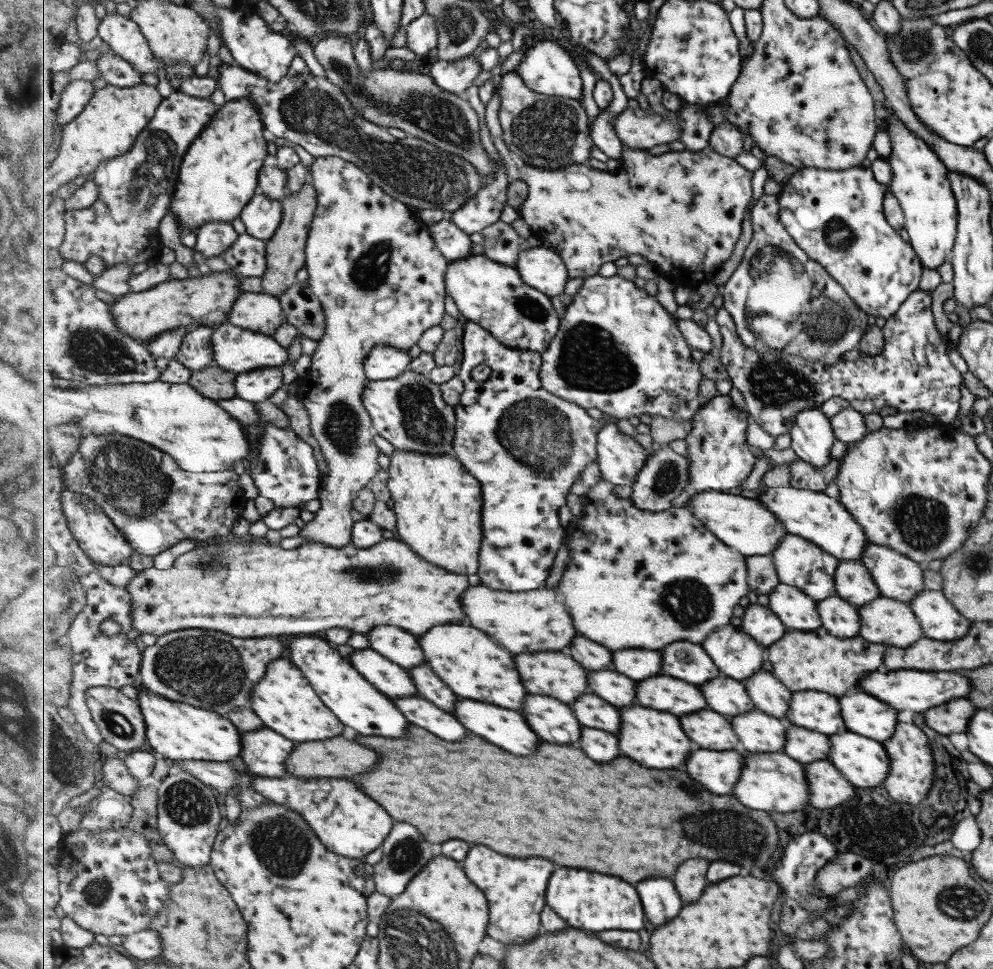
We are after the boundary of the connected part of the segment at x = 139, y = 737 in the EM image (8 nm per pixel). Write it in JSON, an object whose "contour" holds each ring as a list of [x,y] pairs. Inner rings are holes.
{"contour":[[[95,686],[87,690],[86,704],[104,740],[115,746],[121,756],[132,753],[132,750],[141,748],[148,741],[146,720],[138,699],[131,700],[117,688]]]}

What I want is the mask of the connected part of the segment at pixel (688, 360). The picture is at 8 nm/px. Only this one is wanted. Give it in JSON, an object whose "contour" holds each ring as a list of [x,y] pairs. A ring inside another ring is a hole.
{"contour":[[[618,274],[610,278],[605,276],[593,276],[585,279],[585,284],[581,290],[573,296],[570,304],[565,308],[561,319],[561,326],[555,338],[551,341],[549,348],[542,352],[543,364],[540,370],[540,377],[544,383],[544,387],[553,394],[559,395],[565,400],[576,402],[579,406],[587,408],[598,408],[603,413],[609,414],[617,419],[628,419],[631,417],[640,417],[643,414],[649,416],[661,416],[661,418],[669,418],[669,420],[683,420],[685,423],[693,423],[693,418],[699,414],[700,408],[704,407],[709,401],[703,401],[701,405],[701,397],[697,396],[699,392],[699,384],[701,384],[701,370],[699,362],[693,361],[691,354],[692,347],[684,337],[682,330],[678,326],[678,318],[671,314],[669,310],[663,308],[659,304],[657,297],[647,294],[647,290],[639,289],[635,286],[632,279],[627,280]]]}

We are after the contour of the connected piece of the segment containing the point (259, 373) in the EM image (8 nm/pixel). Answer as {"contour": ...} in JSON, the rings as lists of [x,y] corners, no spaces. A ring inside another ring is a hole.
{"contour":[[[263,367],[238,373],[236,378],[237,397],[253,403],[269,400],[281,386],[283,386],[282,367]]]}

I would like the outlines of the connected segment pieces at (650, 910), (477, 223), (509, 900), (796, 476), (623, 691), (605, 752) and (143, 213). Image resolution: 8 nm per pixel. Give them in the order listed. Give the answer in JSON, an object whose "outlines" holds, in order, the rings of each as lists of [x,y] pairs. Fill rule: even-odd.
{"outlines":[[[[657,876],[645,882],[639,882],[641,898],[645,902],[645,912],[655,926],[663,926],[673,920],[683,910],[683,900],[675,888],[673,878]]],[[[469,86],[467,90],[463,93],[463,96],[469,102],[469,105],[475,112],[477,112],[477,116],[479,116],[479,120],[481,120],[481,142],[483,142],[483,146],[485,146],[485,152],[491,160],[497,162],[499,166],[501,166],[501,172],[495,173],[495,180],[491,182],[491,184],[487,184],[487,186],[483,186],[480,192],[475,194],[475,197],[465,203],[460,210],[457,210],[455,213],[452,214],[453,222],[461,228],[463,232],[467,234],[475,234],[475,232],[481,232],[485,230],[485,227],[491,226],[496,222],[501,220],[501,214],[503,214],[503,210],[505,210],[505,206],[507,206],[507,188],[509,188],[509,178],[506,176],[506,172],[504,169],[504,163],[501,160],[501,157],[498,155],[496,149],[492,144],[492,139],[490,138],[490,134],[488,128],[485,124],[484,120],[484,104],[479,100],[477,94],[477,87],[476,86]]],[[[475,846],[467,860],[465,872],[469,878],[484,892],[490,906],[490,923],[488,935],[503,944],[519,945],[537,936],[541,926],[541,912],[547,906],[545,892],[547,884],[557,870],[547,858],[509,858],[489,846]]],[[[797,458],[790,464],[790,485],[805,490],[821,491],[834,480],[839,462],[830,459],[825,466],[817,468]]],[[[593,670],[589,672],[589,687],[591,692],[607,700],[620,709],[637,705],[635,686],[631,678],[613,672],[613,670]]],[[[583,725],[581,746],[595,762],[611,762],[619,756],[618,735],[606,730],[594,729]]],[[[181,90],[172,92],[158,106],[155,116],[149,122],[147,128],[137,138],[136,145],[131,152],[121,157],[111,158],[97,168],[94,174],[94,182],[99,188],[99,198],[91,208],[71,209],[66,212],[66,237],[64,243],[54,254],[58,258],[68,258],[83,264],[91,257],[103,258],[107,268],[111,268],[120,262],[139,264],[157,260],[159,248],[163,245],[159,233],[161,222],[169,214],[169,207],[176,196],[177,184],[179,184],[180,169],[183,165],[186,153],[193,142],[199,136],[209,121],[217,114],[221,106],[210,103],[207,98],[189,96]]]]}

